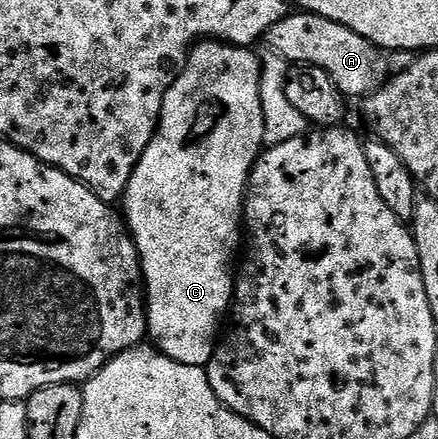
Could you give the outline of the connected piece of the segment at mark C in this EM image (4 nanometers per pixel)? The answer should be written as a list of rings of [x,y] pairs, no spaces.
[[[200,41],[191,48],[185,62],[182,64],[181,70],[175,80],[173,86],[171,86],[165,93],[163,98],[163,108],[159,114],[159,122],[155,128],[155,136],[152,137],[151,143],[145,149],[145,153],[141,157],[141,161],[135,167],[133,177],[129,181],[126,192],[121,200],[122,210],[125,212],[125,222],[131,232],[131,237],[135,241],[135,248],[139,250],[139,261],[143,265],[143,286],[145,288],[145,302],[147,305],[147,335],[149,336],[150,342],[154,344],[156,348],[162,354],[169,356],[173,361],[177,361],[181,365],[189,365],[190,367],[202,367],[206,368],[208,361],[213,357],[215,348],[217,346],[217,336],[220,334],[219,331],[219,318],[226,316],[228,312],[232,310],[233,300],[235,298],[235,280],[237,278],[237,259],[235,263],[235,254],[240,254],[241,251],[241,240],[244,238],[244,217],[243,217],[243,204],[245,202],[245,196],[247,194],[247,184],[251,177],[251,170],[255,167],[255,162],[259,160],[259,156],[265,147],[265,117],[263,116],[263,106],[261,105],[261,85],[259,84],[259,76],[261,74],[261,63],[257,58],[255,59],[254,50],[245,47],[233,47],[229,43],[221,43],[218,41]]]

